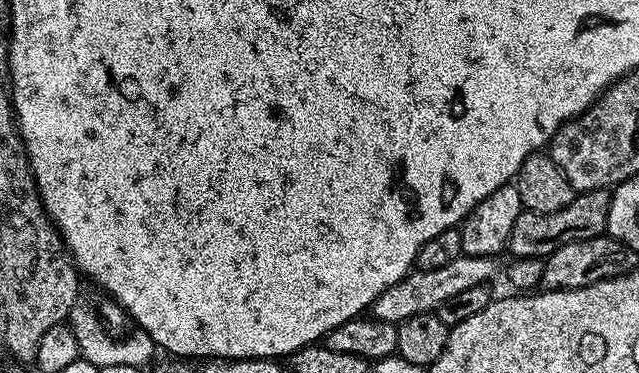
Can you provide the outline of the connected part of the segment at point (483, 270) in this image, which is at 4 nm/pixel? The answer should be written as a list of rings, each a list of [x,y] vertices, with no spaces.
[[[463,253],[456,260],[451,260],[440,268],[411,269],[409,274],[405,274],[403,278],[396,280],[396,284],[384,288],[384,292],[380,292],[380,296],[376,296],[376,300],[370,306],[369,313],[376,320],[395,324],[408,320],[412,316],[433,314],[440,308],[440,304],[452,300],[452,296],[460,296],[460,292],[464,292],[465,289],[493,283],[493,278],[497,274],[499,277],[500,274],[498,261],[497,257],[485,258]]]

